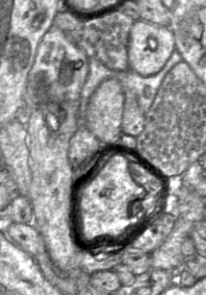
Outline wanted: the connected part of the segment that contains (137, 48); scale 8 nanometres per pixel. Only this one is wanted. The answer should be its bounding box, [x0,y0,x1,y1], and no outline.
[128,19,175,76]

